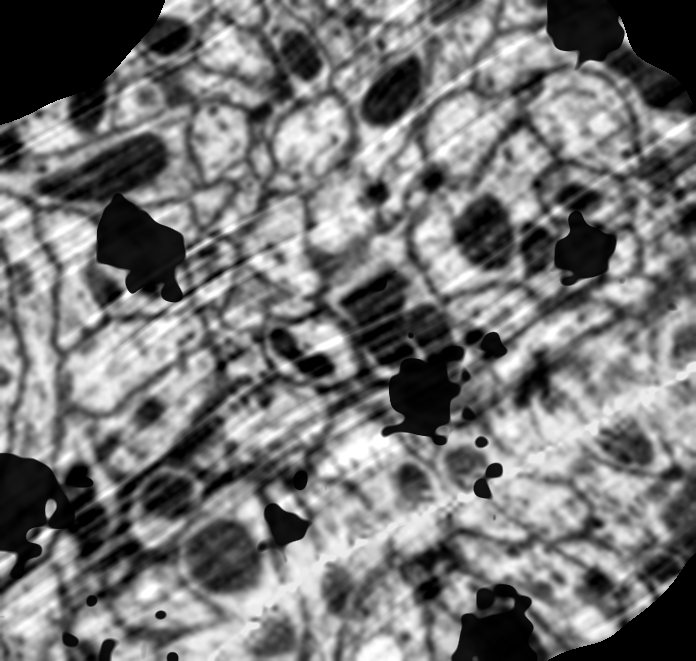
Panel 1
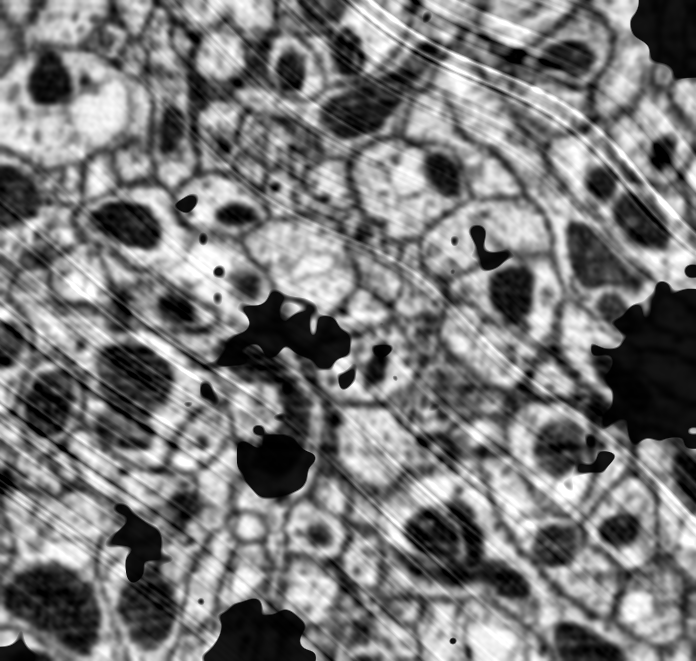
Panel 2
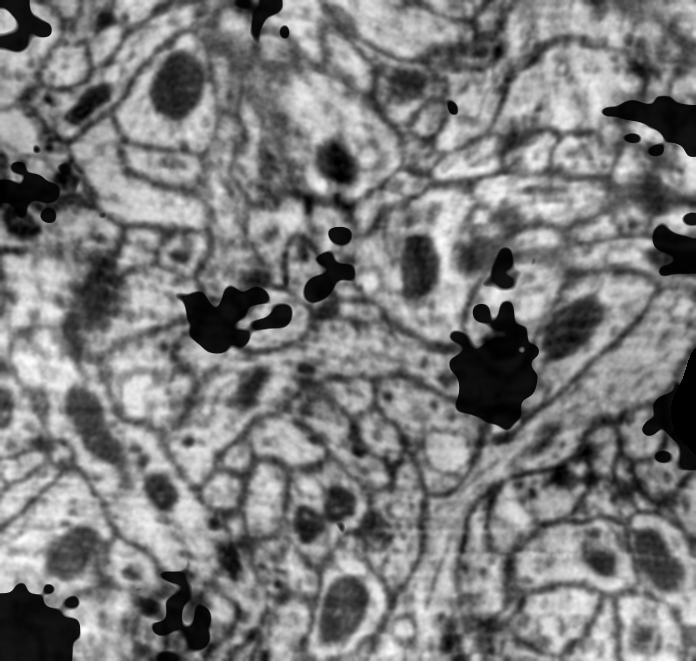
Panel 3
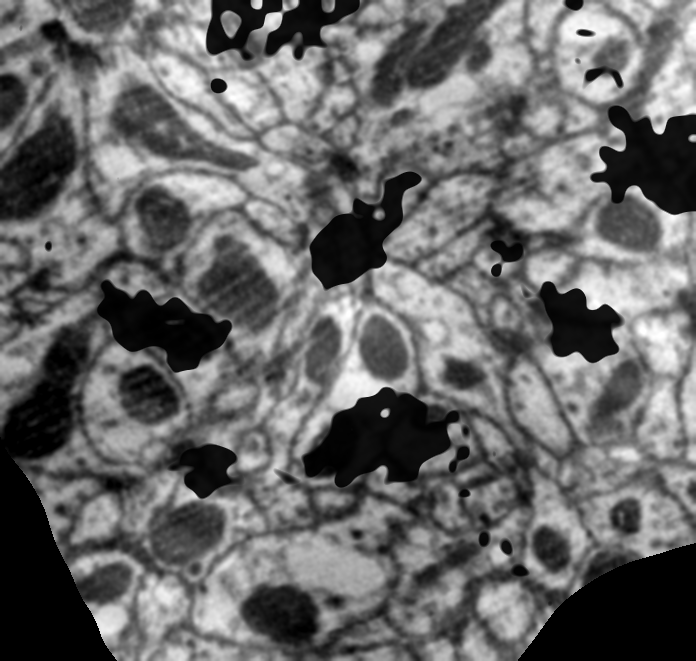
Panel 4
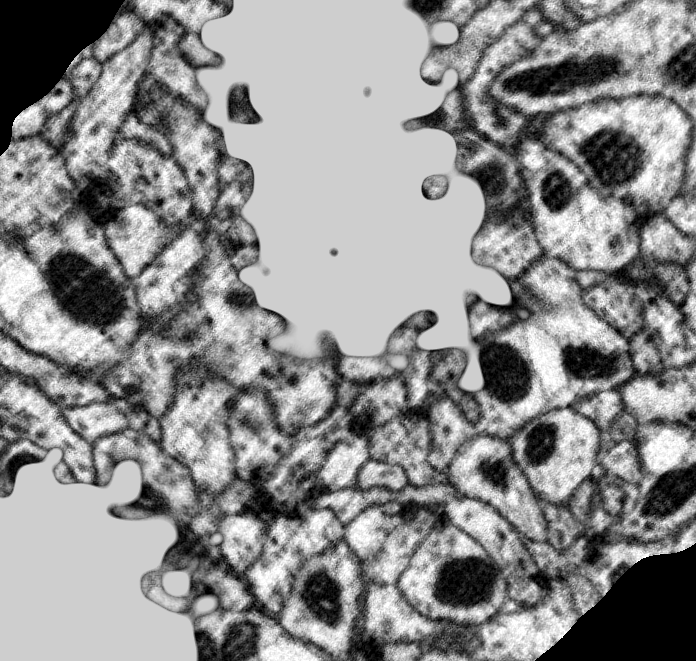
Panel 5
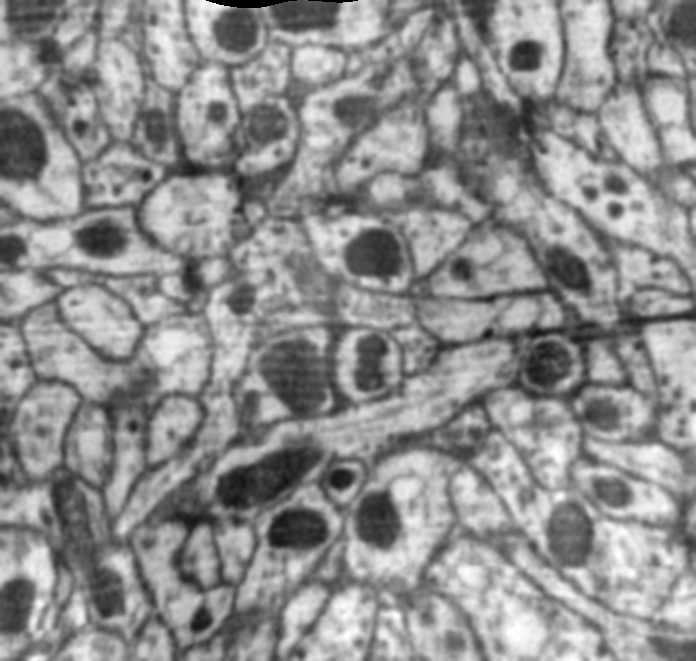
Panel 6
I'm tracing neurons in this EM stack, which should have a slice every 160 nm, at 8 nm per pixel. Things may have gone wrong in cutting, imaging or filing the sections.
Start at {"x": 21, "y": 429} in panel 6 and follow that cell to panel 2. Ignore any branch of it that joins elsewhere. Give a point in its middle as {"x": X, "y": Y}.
{"x": 52, "y": 401}

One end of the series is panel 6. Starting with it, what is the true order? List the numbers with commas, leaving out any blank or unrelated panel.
6, 1, 2, 4, 5, 3

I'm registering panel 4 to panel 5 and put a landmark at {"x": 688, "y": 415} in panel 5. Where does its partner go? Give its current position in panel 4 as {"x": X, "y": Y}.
{"x": 367, "y": 547}

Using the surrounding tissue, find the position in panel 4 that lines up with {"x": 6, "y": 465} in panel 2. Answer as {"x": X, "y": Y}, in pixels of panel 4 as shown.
{"x": 68, "y": 304}

